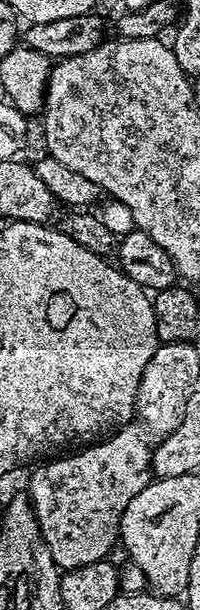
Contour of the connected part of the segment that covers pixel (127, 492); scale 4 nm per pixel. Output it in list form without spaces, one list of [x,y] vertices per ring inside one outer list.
[[[124,425],[114,433],[90,444],[84,446],[82,449],[76,450],[74,453],[64,454],[62,457],[55,457],[52,463],[43,463],[31,475],[31,491],[29,490],[29,498],[31,501],[31,508],[35,510],[35,519],[39,522],[41,533],[45,537],[45,541],[49,545],[49,553],[53,553],[53,561],[63,571],[71,571],[75,567],[84,567],[90,563],[96,563],[102,559],[107,559],[110,556],[111,546],[116,546],[119,539],[119,522],[125,513],[125,509],[129,505],[129,501],[133,501],[133,497],[137,497],[137,493],[141,493],[141,489],[145,489],[148,483],[152,482],[153,476],[151,473],[151,452],[152,448],[147,447],[144,432],[135,425]]]

